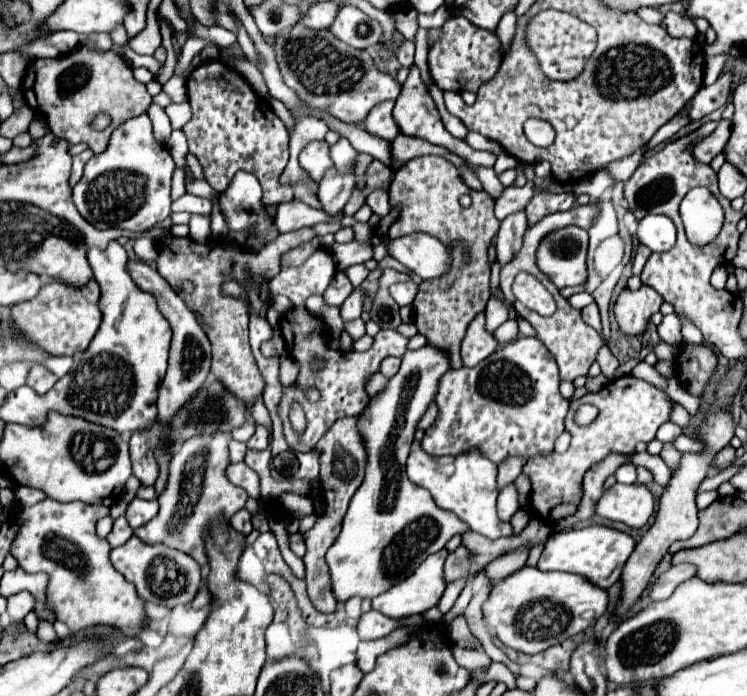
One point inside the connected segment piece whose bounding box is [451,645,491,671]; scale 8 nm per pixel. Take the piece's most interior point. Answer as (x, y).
(470, 660)

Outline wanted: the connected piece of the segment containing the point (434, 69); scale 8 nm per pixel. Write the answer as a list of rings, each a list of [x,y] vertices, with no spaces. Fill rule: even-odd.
[[[451,17],[443,25],[443,37],[429,49],[429,57],[427,57],[429,75],[441,91],[477,93],[479,87],[497,73],[501,65],[499,49],[501,49],[501,43],[495,33],[475,27],[465,17]]]

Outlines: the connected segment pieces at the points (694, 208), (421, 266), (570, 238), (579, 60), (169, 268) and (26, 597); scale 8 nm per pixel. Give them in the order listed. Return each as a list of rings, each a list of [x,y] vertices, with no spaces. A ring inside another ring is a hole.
[[[705,187],[691,189],[681,201],[681,219],[693,245],[711,243],[724,222],[724,212],[717,198]]]
[[[409,233],[401,239],[387,239],[387,255],[415,271],[421,279],[439,277],[449,265],[447,249],[427,233]]]
[[[563,227],[541,239],[537,247],[537,267],[557,289],[585,283],[587,239],[587,231],[581,227]]]
[[[585,21],[581,23],[531,23],[527,27],[527,43],[531,51],[537,55],[541,69],[549,79],[557,81],[571,81],[581,75],[585,69],[585,61],[589,61],[589,55],[595,51],[597,33],[593,27],[589,27]]]
[[[299,229],[291,233],[279,235],[275,241],[267,243],[259,251],[245,251],[243,247],[235,247],[229,241],[209,241],[209,243],[197,243],[189,237],[173,237],[167,235],[167,247],[165,247],[165,237],[161,239],[161,249],[159,257],[155,259],[157,271],[161,273],[163,279],[177,291],[177,295],[183,297],[183,301],[193,309],[197,319],[201,321],[211,345],[213,345],[213,365],[211,371],[217,379],[223,381],[227,389],[231,389],[237,397],[245,399],[245,403],[251,407],[255,397],[263,393],[263,377],[257,369],[257,363],[253,359],[251,347],[249,347],[249,301],[247,293],[251,289],[261,291],[263,281],[273,279],[281,269],[279,269],[279,257],[293,249],[299,247],[305,241],[311,241],[315,233],[311,229]],[[225,281],[239,281],[241,287],[245,289],[245,297],[233,297],[223,293],[223,283]]]
[[[29,591],[13,595],[7,601],[9,601],[7,603],[7,615],[13,623],[21,623],[25,619],[25,615],[33,609],[33,595],[29,595]]]

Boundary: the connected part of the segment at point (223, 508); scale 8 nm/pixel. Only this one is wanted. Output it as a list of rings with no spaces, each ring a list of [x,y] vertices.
[[[213,433],[209,437],[187,439],[169,461],[169,477],[165,491],[159,495],[159,513],[155,519],[135,529],[135,535],[149,545],[165,545],[171,549],[185,551],[201,567],[209,565],[205,551],[205,531],[219,517],[231,519],[239,509],[243,509],[247,493],[245,489],[233,485],[225,477],[229,465],[227,443],[231,441],[229,433]]]

